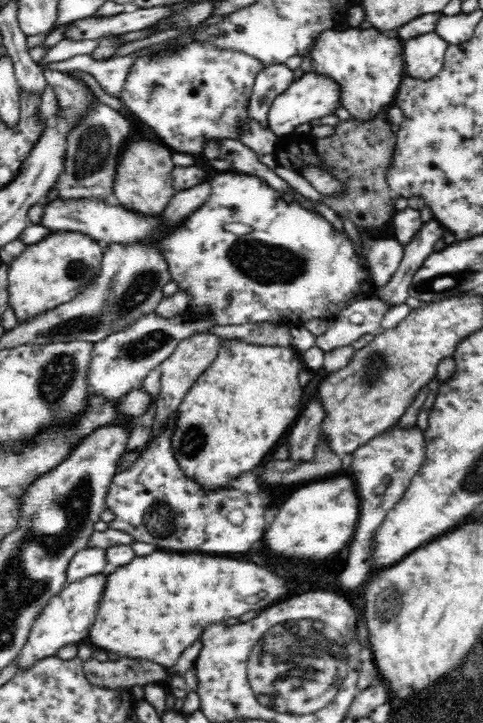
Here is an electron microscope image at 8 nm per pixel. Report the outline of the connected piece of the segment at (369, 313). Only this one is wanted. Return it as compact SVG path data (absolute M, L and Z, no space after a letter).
M376 296L354 302L329 321L328 329L316 337L315 344L324 352L330 352L351 345L364 334L378 336L384 331L380 325L382 318L391 308Z

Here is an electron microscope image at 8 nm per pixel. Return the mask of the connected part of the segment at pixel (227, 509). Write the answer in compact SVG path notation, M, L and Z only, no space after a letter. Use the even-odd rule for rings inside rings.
M177 413L172 414L166 428L152 438L142 456L113 478L105 500L107 509L114 513L108 529L126 532L134 541L158 545L160 550L168 548L222 556L257 551L263 544L260 540L266 530L259 493L229 488L204 489L196 479L184 475L171 447L176 419ZM232 510L242 512L244 520L240 524L232 524L228 516Z

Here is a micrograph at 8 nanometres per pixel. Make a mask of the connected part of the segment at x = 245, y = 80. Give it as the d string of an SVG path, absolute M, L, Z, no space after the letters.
M192 42L171 48L162 54L138 58L123 84L120 100L136 119L152 128L158 138L174 152L202 156L204 144L210 140L238 139L240 124L243 124L246 118L250 118L248 106L254 78L265 70L266 66L268 65L244 52Z

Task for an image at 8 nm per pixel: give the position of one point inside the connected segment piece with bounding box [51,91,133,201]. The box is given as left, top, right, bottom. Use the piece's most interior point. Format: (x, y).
(95, 144)

